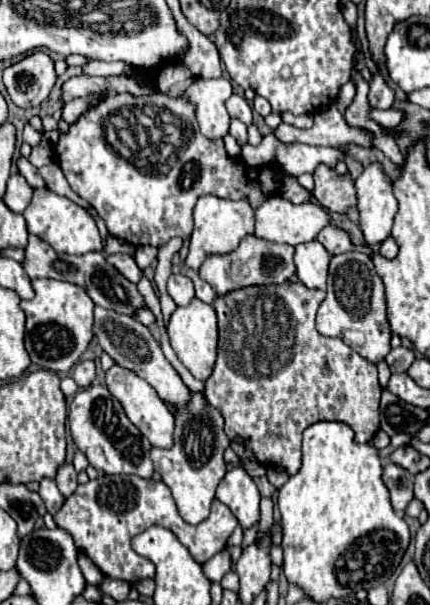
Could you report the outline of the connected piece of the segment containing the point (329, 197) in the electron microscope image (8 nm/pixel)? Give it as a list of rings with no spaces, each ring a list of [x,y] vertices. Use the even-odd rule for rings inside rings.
[[[320,164],[314,172],[316,200],[330,212],[346,212],[348,208],[356,206],[356,190],[350,174],[338,176],[334,170]]]

